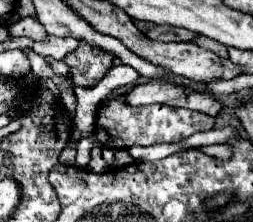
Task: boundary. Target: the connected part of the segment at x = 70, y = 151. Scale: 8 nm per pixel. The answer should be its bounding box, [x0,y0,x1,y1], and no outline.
[59,143,77,165]

